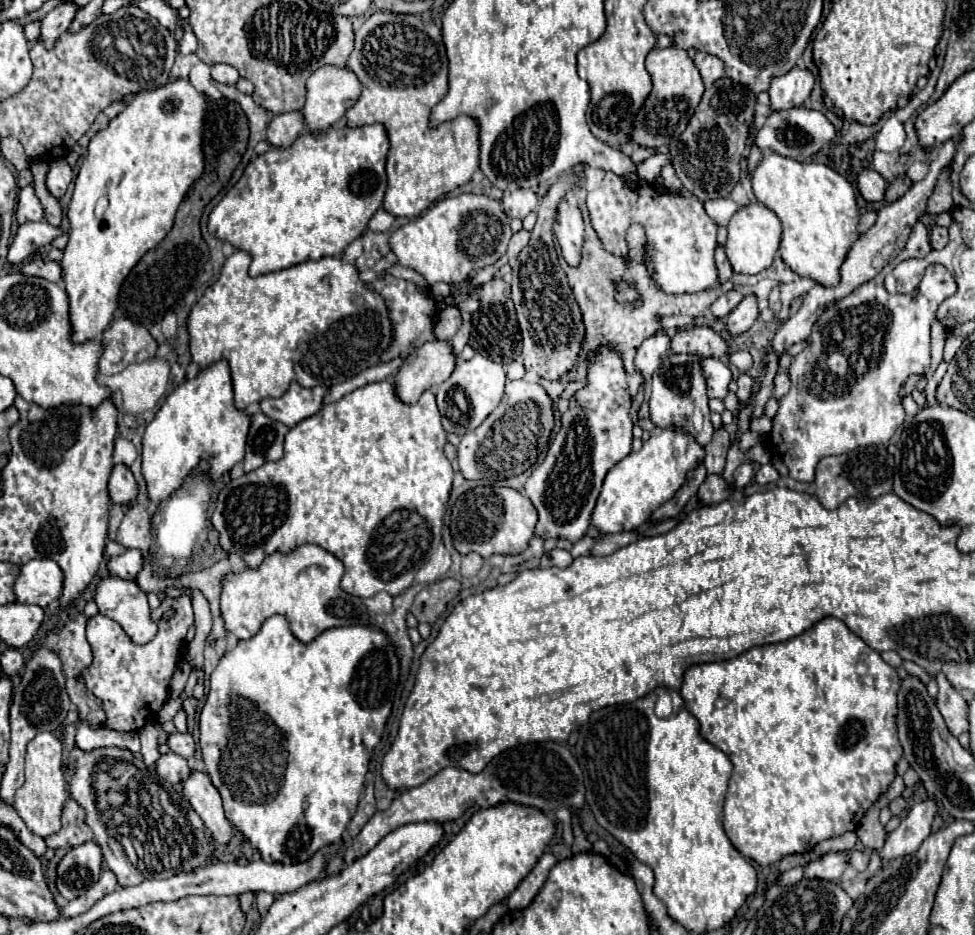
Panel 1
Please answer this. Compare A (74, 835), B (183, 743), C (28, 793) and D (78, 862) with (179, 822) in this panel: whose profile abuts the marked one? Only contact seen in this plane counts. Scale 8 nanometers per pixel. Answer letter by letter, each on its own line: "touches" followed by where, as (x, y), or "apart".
A: touches (85, 817)
B: apart
C: touches (69, 789)
D: touches (101, 851)

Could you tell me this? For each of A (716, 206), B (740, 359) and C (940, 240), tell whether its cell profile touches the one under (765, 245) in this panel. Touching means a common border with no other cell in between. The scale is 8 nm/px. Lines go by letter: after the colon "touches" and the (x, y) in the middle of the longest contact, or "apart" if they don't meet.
A: touches (732, 215)
B: apart
C: apart

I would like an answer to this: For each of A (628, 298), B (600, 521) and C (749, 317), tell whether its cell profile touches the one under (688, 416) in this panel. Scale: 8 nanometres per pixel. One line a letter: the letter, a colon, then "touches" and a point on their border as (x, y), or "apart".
A: apart
B: touches (683, 429)
C: apart

